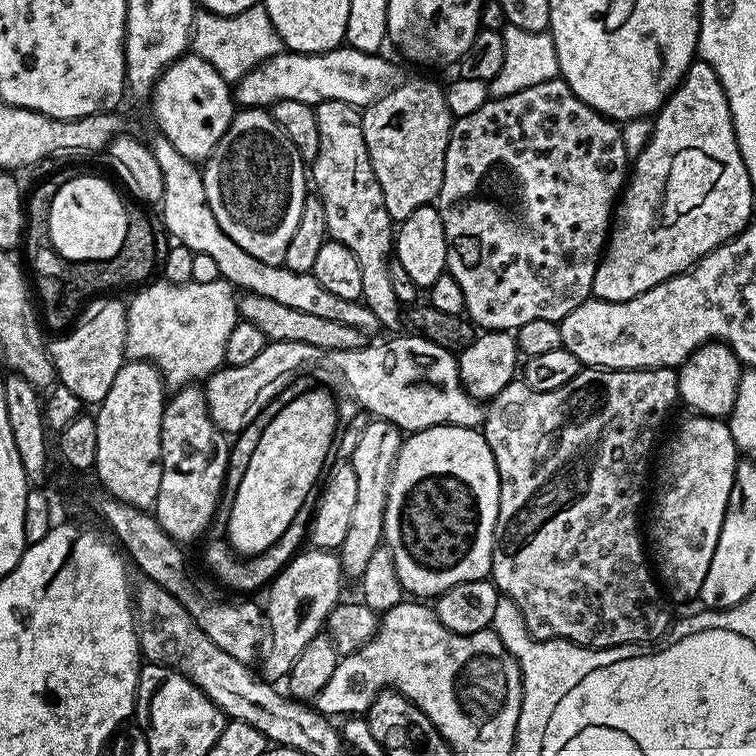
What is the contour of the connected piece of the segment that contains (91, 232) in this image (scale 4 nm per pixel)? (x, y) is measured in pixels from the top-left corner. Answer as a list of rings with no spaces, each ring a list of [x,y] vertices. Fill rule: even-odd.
[[[76,176],[65,179],[64,185],[58,190],[58,194],[54,194],[54,202],[50,202],[50,210],[48,211],[48,235],[46,237],[47,243],[51,244],[52,251],[57,252],[61,261],[67,262],[69,260],[115,260],[119,257],[122,250],[122,242],[126,242],[126,226],[128,225],[128,209],[125,201],[120,201],[120,196],[103,180],[100,176]]]

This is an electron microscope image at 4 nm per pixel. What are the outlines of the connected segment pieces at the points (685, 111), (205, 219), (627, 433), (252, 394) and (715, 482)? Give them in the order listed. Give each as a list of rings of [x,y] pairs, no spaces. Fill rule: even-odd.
[[[705,60],[692,61],[680,85],[655,113],[655,120],[652,137],[637,156],[635,153],[630,175],[614,209],[606,247],[592,283],[592,296],[597,300],[626,302],[638,298],[638,294],[646,294],[646,290],[691,270],[703,256],[732,240],[753,219],[754,186],[736,141],[728,99],[718,74],[714,74]]]
[[[159,134],[153,136],[150,147],[154,158],[158,160],[158,170],[162,170],[164,224],[175,243],[186,245],[193,254],[208,255],[218,265],[221,277],[241,293],[270,298],[271,301],[288,306],[290,310],[300,310],[303,314],[314,314],[315,317],[345,323],[367,334],[380,328],[378,318],[374,318],[372,311],[363,302],[330,294],[330,290],[323,288],[322,282],[318,282],[318,278],[314,278],[311,272],[295,272],[246,254],[246,250],[242,250],[242,246],[238,246],[238,242],[234,242],[234,238],[230,238],[230,234],[218,226],[218,218],[214,218],[214,210],[210,210],[208,205],[201,169],[193,161],[178,154],[178,150],[174,150],[167,138]]]
[[[581,367],[580,373],[574,378],[570,378],[570,382],[566,382],[566,386],[558,386],[558,390],[546,390],[539,392],[538,390],[530,390],[530,386],[524,384],[523,379],[517,378],[511,380],[506,386],[506,390],[502,390],[487,405],[482,431],[484,440],[490,446],[490,454],[494,454],[494,462],[498,470],[498,478],[500,479],[500,509],[498,510],[498,518],[494,526],[494,538],[492,539],[492,571],[490,579],[496,586],[496,591],[501,596],[508,596],[514,606],[518,606],[518,610],[522,614],[524,624],[528,628],[529,634],[536,640],[569,640],[575,644],[581,644],[584,648],[623,648],[625,646],[648,646],[651,640],[656,640],[659,636],[667,637],[674,623],[674,615],[668,609],[669,601],[666,599],[665,593],[662,591],[661,585],[658,583],[657,577],[654,575],[653,569],[650,567],[649,557],[646,555],[646,544],[640,541],[640,532],[642,536],[642,520],[640,524],[640,507],[644,504],[644,483],[648,480],[648,459],[652,456],[652,447],[656,444],[656,431],[664,424],[664,419],[668,416],[668,411],[675,404],[678,404],[678,372],[675,368],[639,368],[638,370],[618,370],[617,368],[590,368]]]
[[[271,341],[265,343],[262,354],[258,358],[246,362],[242,366],[221,366],[207,377],[203,385],[208,417],[216,423],[216,427],[225,434],[241,432],[254,419],[252,412],[260,395],[275,382],[279,376],[288,376],[307,364],[312,364],[322,356],[320,349],[300,341]]]
[[[699,414],[689,417],[677,426],[664,452],[660,493],[652,508],[652,521],[646,524],[647,535],[652,535],[650,560],[655,575],[670,596],[672,591],[673,601],[699,597],[714,546],[718,546],[738,463],[736,443],[723,419]]]

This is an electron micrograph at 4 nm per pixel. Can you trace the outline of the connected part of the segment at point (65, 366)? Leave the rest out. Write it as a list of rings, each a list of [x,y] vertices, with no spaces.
[[[116,298],[105,299],[101,308],[94,309],[84,321],[81,319],[75,327],[65,331],[61,340],[48,344],[52,365],[56,368],[56,380],[65,384],[85,405],[99,406],[104,401],[106,394],[110,394],[110,386],[114,386],[114,378],[118,378],[118,370],[126,363],[124,343],[128,310],[124,300],[112,299]]]

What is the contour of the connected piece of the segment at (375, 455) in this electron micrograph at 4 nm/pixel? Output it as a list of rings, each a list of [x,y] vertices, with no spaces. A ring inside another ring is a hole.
[[[372,418],[351,456],[350,463],[358,482],[358,491],[350,513],[350,527],[346,529],[346,538],[342,538],[342,546],[338,549],[340,568],[349,581],[359,581],[366,570],[366,562],[370,562],[374,550],[378,550],[384,543],[386,494],[390,490],[392,471],[404,442],[405,437],[398,426],[388,420]]]

